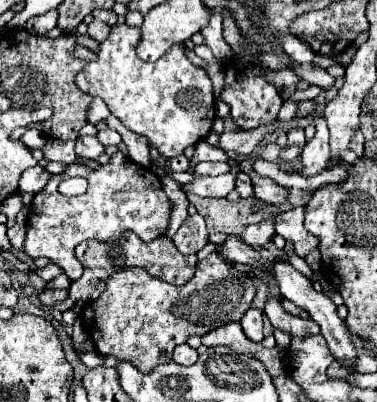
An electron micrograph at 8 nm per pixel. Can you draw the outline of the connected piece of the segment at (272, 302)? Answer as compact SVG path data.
M267 299L265 303L265 315L269 317L269 321L273 323L273 327L287 331L289 335L297 335L297 337L307 337L307 335L319 335L319 325L315 325L315 321L311 319L301 319L295 317L291 313L287 313L281 305L281 299Z

